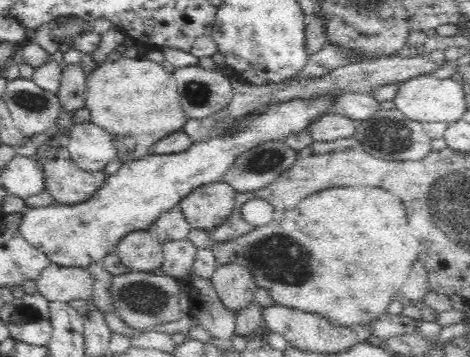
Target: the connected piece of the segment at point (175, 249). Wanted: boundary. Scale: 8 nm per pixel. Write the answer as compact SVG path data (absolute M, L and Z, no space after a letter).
M188 239L168 241L163 245L161 270L170 277L184 277L193 269L195 255L198 252Z

